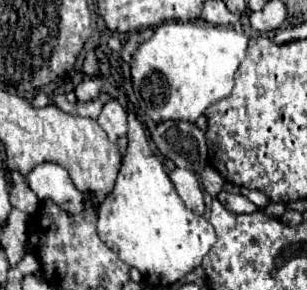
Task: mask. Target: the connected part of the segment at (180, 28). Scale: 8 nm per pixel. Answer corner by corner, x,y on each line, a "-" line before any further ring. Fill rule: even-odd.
200,18
193,21
161,23
155,29
153,37
143,45
139,45
139,49
133,55
133,65
131,65
133,89
141,91
141,99
139,99
141,109
155,123
161,123
167,119
195,123
209,105
231,95
233,75
247,55
247,43
249,39
241,31
235,31
231,25
213,25

